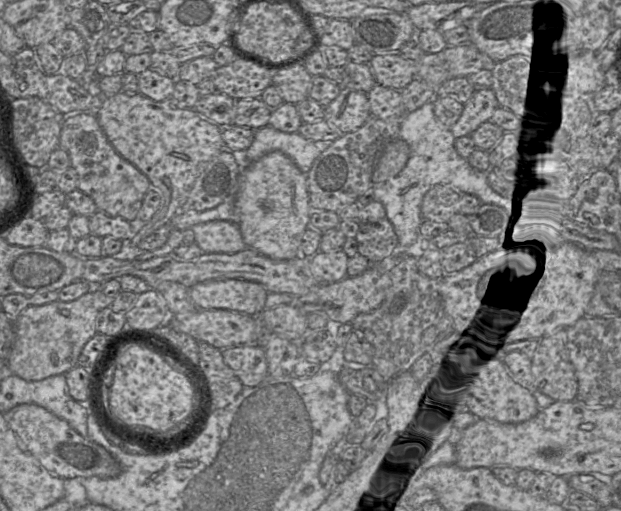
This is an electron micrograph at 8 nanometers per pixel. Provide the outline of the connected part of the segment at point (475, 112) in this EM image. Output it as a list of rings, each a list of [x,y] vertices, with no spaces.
[[[477,90],[465,103],[464,111],[458,122],[450,129],[454,137],[471,136],[482,124],[490,121],[500,107],[493,90]]]

